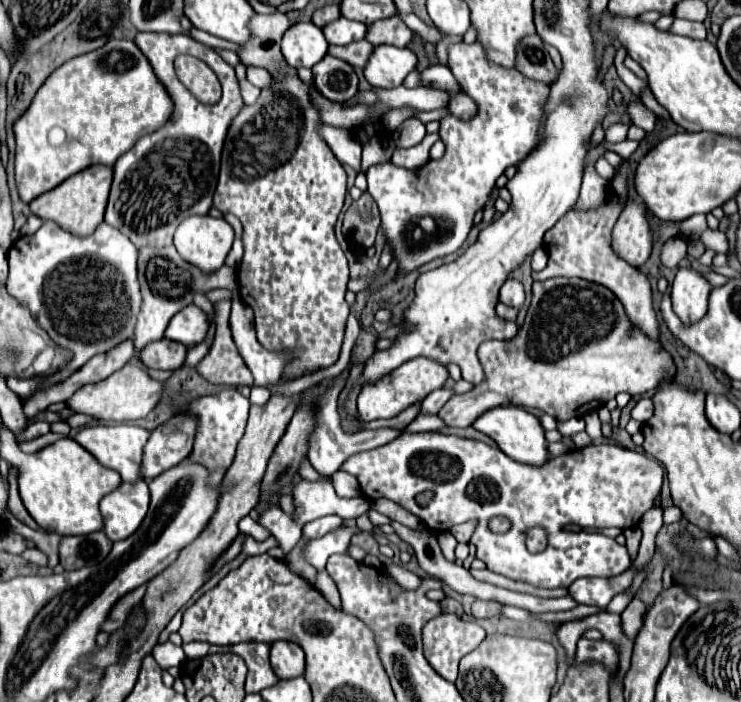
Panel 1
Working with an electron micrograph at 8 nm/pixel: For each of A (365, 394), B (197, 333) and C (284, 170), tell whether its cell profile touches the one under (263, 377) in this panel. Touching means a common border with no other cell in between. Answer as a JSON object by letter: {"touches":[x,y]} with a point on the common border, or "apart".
{"A":"apart","B":"apart","C":{"touches":[255,330]}}

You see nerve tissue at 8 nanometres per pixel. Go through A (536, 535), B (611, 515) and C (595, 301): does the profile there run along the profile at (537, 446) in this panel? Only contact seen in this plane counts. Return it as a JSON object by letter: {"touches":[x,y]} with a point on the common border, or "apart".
{"A":"apart","B":{"touches":[521,463]},"C":{"touches":[500,406]}}

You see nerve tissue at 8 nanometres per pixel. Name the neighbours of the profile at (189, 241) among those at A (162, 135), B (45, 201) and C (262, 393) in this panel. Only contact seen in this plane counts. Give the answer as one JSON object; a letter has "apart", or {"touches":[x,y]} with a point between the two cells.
{"A":{"touches":[182,221]},"B":"apart","C":"apart"}

